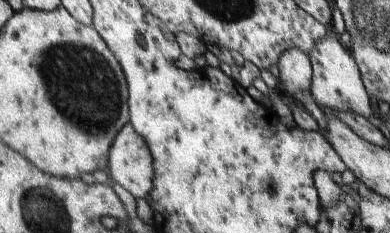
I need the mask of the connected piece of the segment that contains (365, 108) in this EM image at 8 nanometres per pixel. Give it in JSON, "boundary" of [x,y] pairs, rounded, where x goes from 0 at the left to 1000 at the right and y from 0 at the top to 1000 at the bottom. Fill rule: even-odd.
{"boundary":[[[851,116],[836,124],[836,159],[810,185],[790,232],[795,288],[800,292],[792,399],[805,438],[818,438],[849,472],[885,472],[910,481],[938,511],[956,498],[951,433],[931,378],[926,330],[905,249],[885,197],[869,185],[867,150]]]}

